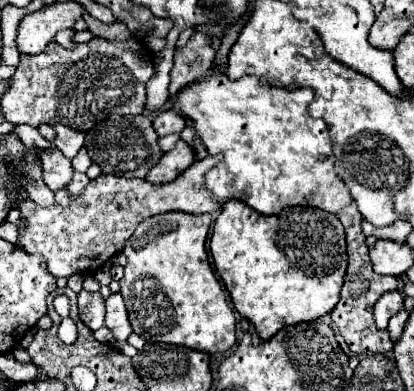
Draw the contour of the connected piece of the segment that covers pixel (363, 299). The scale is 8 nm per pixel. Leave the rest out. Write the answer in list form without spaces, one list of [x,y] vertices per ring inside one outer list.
[[[348,204],[344,210],[340,210],[338,214],[340,222],[346,228],[346,244],[348,244],[348,270],[346,270],[346,278],[344,278],[344,286],[342,286],[342,294],[340,294],[340,302],[336,304],[336,308],[330,312],[334,326],[340,330],[342,338],[346,340],[348,348],[356,354],[356,356],[372,356],[372,354],[386,354],[394,348],[392,340],[388,340],[388,332],[386,330],[378,330],[374,324],[374,304],[378,302],[378,298],[384,292],[392,292],[398,288],[398,280],[392,276],[378,276],[376,272],[372,272],[370,266],[370,258],[368,258],[368,246],[366,246],[366,236],[362,234],[360,228],[360,212],[356,208],[356,204]]]

